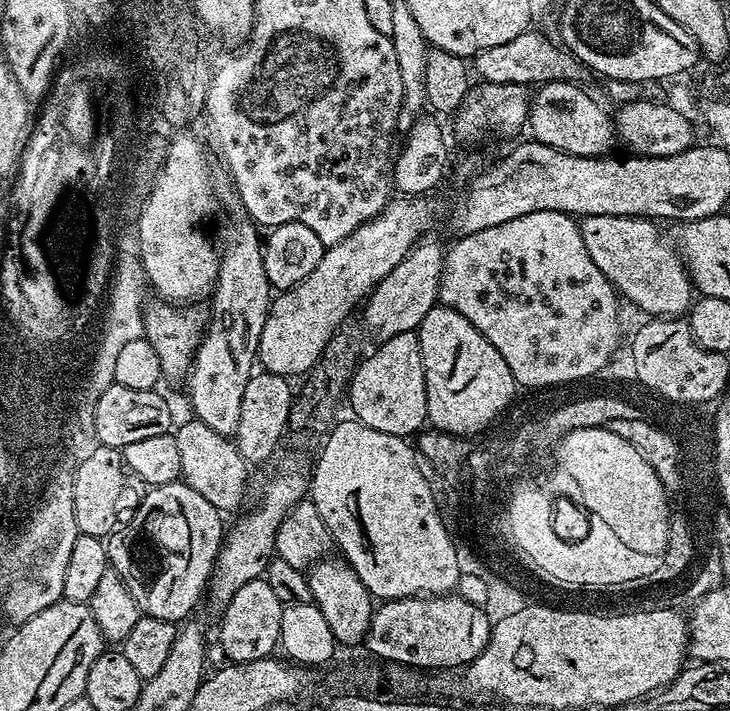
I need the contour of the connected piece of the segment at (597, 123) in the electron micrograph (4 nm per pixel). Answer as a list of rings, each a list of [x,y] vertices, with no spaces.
[[[551,80],[548,84],[539,85],[535,89],[528,109],[527,127],[532,127],[531,139],[542,142],[546,146],[554,146],[554,150],[562,150],[566,154],[574,154],[582,158],[591,156],[607,157],[612,152],[612,147],[617,147],[618,137],[613,117],[591,96],[580,89],[581,85],[566,80]]]

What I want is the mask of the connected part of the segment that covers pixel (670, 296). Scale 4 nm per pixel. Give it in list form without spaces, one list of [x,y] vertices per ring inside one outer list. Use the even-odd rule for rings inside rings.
[[[585,216],[579,221],[583,241],[590,258],[602,274],[606,274],[612,287],[617,289],[625,301],[629,300],[636,308],[641,308],[648,318],[680,318],[691,309],[694,303],[694,285],[677,245],[664,237],[659,223],[647,216]]]

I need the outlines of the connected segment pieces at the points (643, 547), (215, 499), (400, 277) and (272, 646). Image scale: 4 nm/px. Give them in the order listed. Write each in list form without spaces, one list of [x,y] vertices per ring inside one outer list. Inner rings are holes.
[[[608,426],[574,430],[560,441],[558,460],[576,483],[579,503],[592,516],[604,516],[618,538],[628,540],[632,548],[640,548],[640,552],[656,552],[660,544],[667,544],[669,493],[654,466],[650,466],[626,438],[618,438]]]
[[[188,418],[181,427],[179,425],[174,435],[182,461],[180,471],[183,483],[191,486],[221,512],[236,509],[242,500],[250,470],[247,461],[241,458],[235,443],[195,418]]]
[[[421,239],[415,248],[409,250],[408,256],[402,258],[402,262],[398,262],[398,266],[394,266],[386,278],[382,278],[382,282],[363,305],[364,324],[377,336],[377,341],[394,338],[399,332],[416,332],[422,318],[426,318],[426,314],[437,307],[446,248],[428,239]]]
[[[267,579],[246,582],[246,586],[242,586],[242,590],[238,590],[238,594],[234,594],[222,610],[220,648],[228,655],[227,659],[232,662],[254,662],[273,655],[280,643],[283,609],[284,605],[274,590],[270,590]]]

